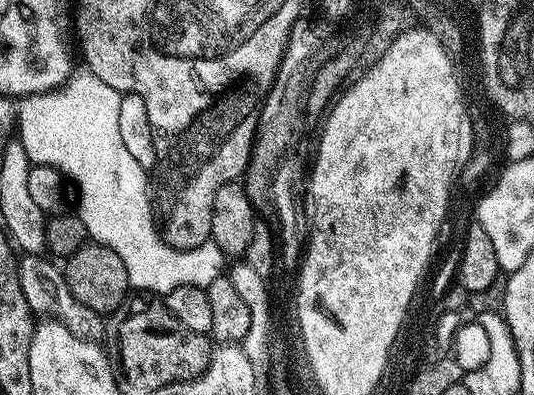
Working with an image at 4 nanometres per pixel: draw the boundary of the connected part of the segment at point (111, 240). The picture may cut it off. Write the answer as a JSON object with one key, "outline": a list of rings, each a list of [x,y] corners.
{"outline":[[[88,71],[75,72],[65,85],[49,93],[34,93],[33,96],[23,97],[17,102],[17,140],[21,141],[33,164],[56,167],[63,177],[78,184],[76,216],[84,223],[87,234],[97,244],[106,245],[116,251],[116,255],[120,255],[124,271],[128,271],[128,279],[135,290],[145,291],[150,295],[165,295],[172,291],[172,287],[211,285],[217,277],[223,276],[224,254],[212,240],[191,249],[178,249],[170,245],[160,232],[156,209],[152,204],[152,193],[151,190],[150,193],[146,190],[147,170],[142,169],[136,159],[132,159],[132,154],[124,147],[124,143],[120,143],[120,131],[116,131],[121,98],[121,93],[108,87],[108,83],[96,79],[96,75]]]}

